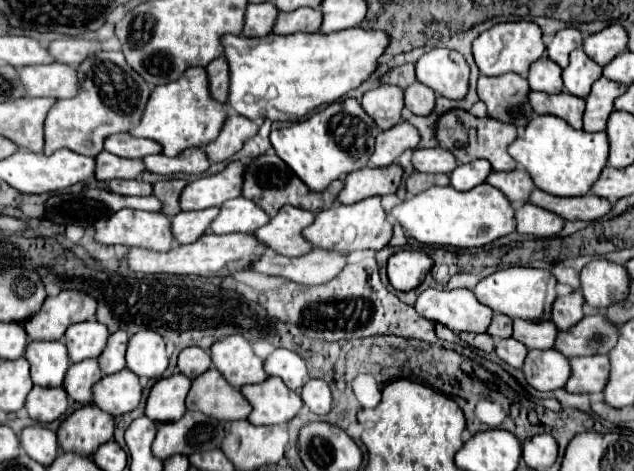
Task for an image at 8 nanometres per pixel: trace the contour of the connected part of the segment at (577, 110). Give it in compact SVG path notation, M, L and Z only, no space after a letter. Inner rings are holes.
M531 92L529 104L537 114L553 114L563 118L571 128L581 130L581 116L585 110L585 100L577 98L569 92L547 94L547 92Z

